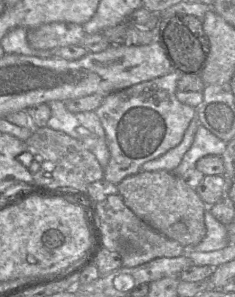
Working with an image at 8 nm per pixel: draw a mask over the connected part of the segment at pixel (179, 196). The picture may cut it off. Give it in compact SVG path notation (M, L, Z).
M140 171L127 176L118 185L118 193L127 207L157 232L182 246L195 246L206 235L204 215L206 204L195 189L190 188L173 171Z

